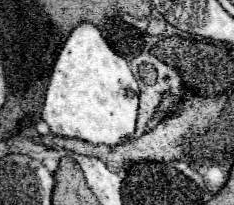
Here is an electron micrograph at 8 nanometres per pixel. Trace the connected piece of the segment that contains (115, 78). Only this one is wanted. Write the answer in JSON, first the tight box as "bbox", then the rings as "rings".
{"bbox":[42,23,138,145],"rings":[[[80,23],[70,37],[66,39],[44,97],[42,107],[42,119],[48,123],[54,135],[60,137],[76,137],[84,139],[88,143],[104,143],[104,145],[118,145],[126,139],[134,137],[134,125],[136,125],[136,111],[138,111],[138,83],[128,67],[128,61],[120,57],[102,37],[100,29],[92,23]]]}

